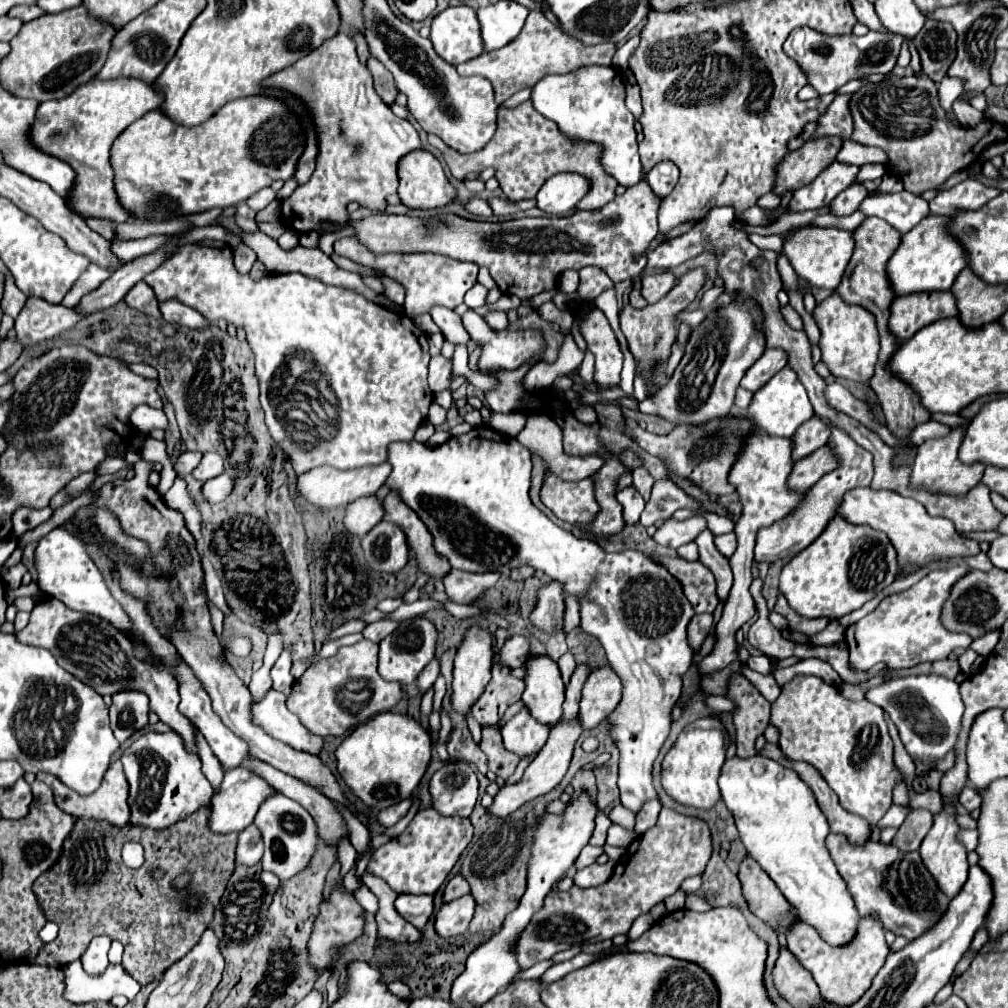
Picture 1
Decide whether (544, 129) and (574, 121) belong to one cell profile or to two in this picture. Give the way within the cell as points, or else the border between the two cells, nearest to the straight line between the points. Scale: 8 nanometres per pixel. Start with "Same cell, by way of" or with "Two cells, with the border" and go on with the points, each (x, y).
Two cells, with the border (530, 99), (533, 108), (546, 119), (552, 120), (557, 124), (559, 130), (570, 141), (574, 143), (596, 144), (598, 147), (601, 147), (601, 151)

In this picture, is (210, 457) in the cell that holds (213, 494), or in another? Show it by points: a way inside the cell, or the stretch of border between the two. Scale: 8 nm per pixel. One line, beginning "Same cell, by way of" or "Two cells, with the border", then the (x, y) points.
Two cells, with the border (204, 483), (207, 480), (216, 478), (217, 476), (224, 474), (228, 470)

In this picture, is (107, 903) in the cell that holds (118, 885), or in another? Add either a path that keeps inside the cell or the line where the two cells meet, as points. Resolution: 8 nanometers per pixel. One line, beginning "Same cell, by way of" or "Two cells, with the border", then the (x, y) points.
Same cell, by way of (109, 896)

